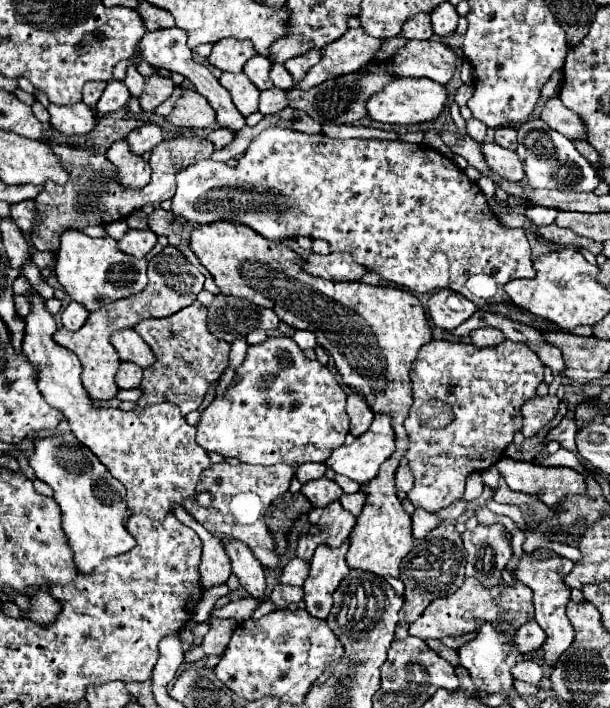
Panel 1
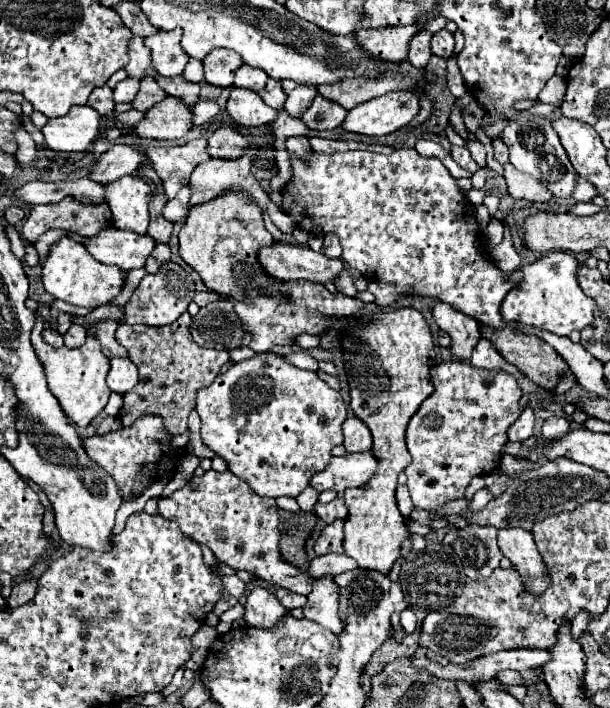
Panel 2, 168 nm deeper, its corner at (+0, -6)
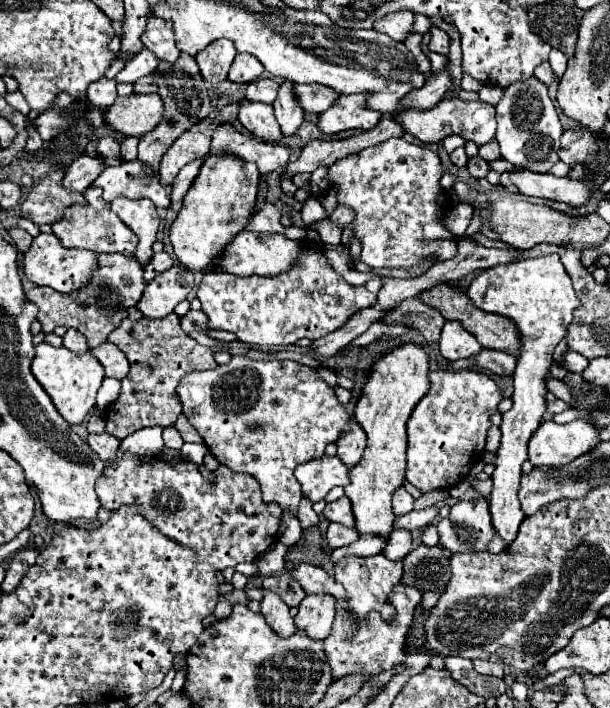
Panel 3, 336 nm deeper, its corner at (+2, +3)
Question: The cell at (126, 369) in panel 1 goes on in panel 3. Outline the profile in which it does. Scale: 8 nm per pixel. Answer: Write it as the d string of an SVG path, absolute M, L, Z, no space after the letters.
M104 342L98 348L90 348L90 354L104 366L108 378L122 380L130 370L130 364L128 364L126 356L122 354L122 350L118 350L118 346L114 346L110 342Z

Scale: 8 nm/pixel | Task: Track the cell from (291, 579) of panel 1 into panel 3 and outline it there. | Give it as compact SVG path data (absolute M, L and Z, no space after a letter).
M362 534L354 544L334 550L332 560L338 562L346 556L374 556L384 550L386 542L388 542L388 538L374 538L374 534Z

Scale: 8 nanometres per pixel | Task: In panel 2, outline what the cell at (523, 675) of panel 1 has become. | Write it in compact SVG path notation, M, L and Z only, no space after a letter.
M500 671L496 677L498 677L498 681L502 681L504 685L524 685L524 683L526 683L518 671Z

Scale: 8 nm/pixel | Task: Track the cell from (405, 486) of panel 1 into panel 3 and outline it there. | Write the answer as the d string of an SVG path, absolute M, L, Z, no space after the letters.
M400 486L396 492L394 492L394 500L392 500L392 510L396 516L402 516L402 514L408 514L412 512L414 508L414 498L406 492L404 486Z

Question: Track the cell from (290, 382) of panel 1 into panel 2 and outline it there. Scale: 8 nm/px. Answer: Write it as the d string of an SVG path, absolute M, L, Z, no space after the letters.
M258 353L252 359L234 363L210 387L198 391L196 411L202 419L204 445L222 457L236 477L248 481L264 497L296 497L308 487L312 475L330 463L332 449L342 445L342 423L348 415L344 399L336 389L328 387L314 371L298 369L278 353Z

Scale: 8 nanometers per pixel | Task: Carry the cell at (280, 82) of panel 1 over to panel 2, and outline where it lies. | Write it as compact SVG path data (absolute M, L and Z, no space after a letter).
M268 79L266 87L262 91L258 91L258 95L266 101L266 105L270 105L272 109L278 109L284 105L284 89L280 87L280 81L276 79Z

